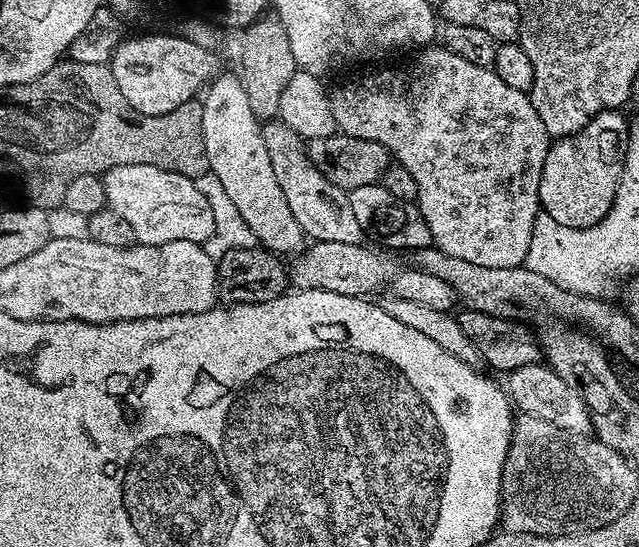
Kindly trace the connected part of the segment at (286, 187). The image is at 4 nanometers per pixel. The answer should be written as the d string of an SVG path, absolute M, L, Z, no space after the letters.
M269 122L261 129L263 142L267 142L267 154L271 154L271 166L275 170L275 182L283 189L283 198L295 214L295 222L304 230L310 241L362 243L363 233L355 213L349 205L349 193L335 186L310 161L306 141L291 126Z

